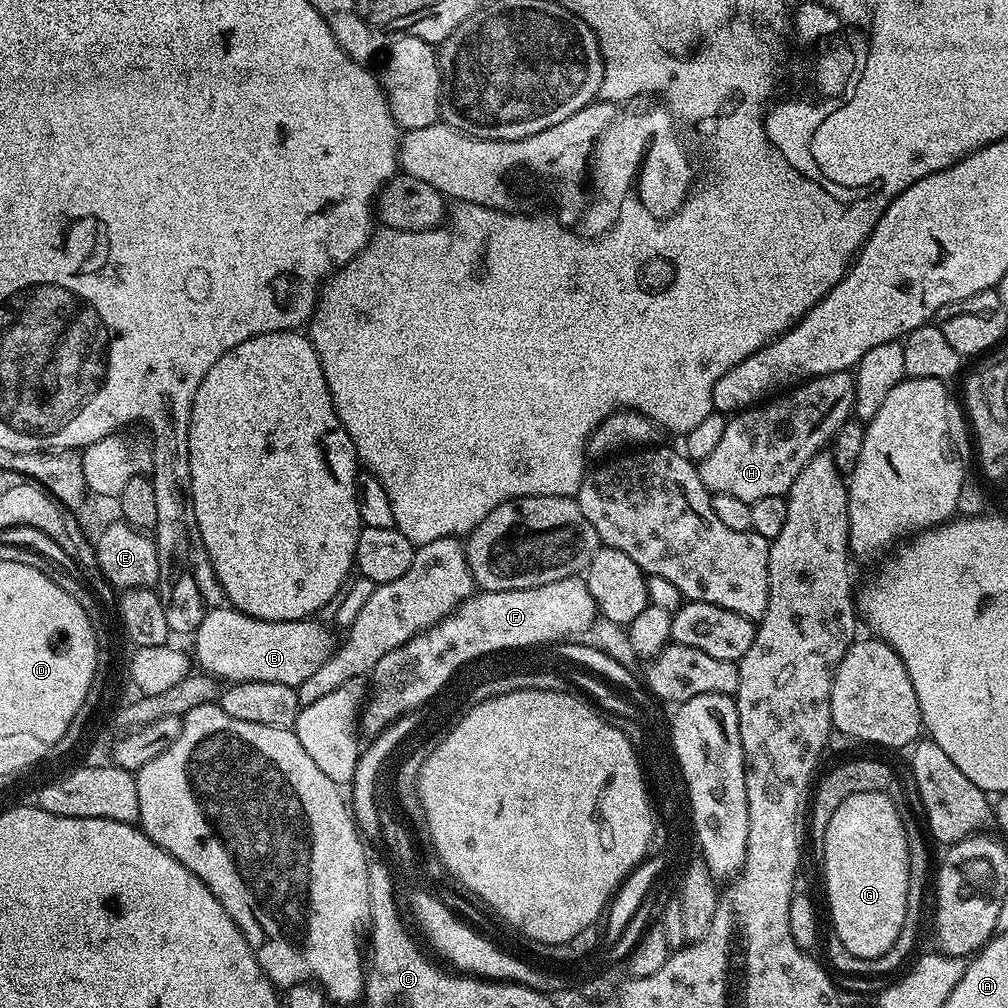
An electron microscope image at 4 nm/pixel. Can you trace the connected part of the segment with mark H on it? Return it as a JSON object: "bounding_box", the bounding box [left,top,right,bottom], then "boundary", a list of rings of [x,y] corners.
{"bounding_box":[699,371,855,505],"boundary":[[[851,371],[835,372],[815,376],[767,402],[744,409],[727,421],[718,446],[704,460],[699,461],[700,481],[713,494],[731,494],[733,498],[742,498],[742,502],[750,505],[762,498],[787,497],[790,486],[794,486],[794,478],[802,474],[802,466],[825,451],[836,431],[853,415],[852,403],[855,397],[855,375]]]}

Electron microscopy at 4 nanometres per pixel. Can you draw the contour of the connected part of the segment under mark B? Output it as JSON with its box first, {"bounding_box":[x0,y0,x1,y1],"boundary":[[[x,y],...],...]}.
{"bounding_box":[194,606,338,688],"boundary":[[[231,606],[211,608],[202,618],[202,622],[196,627],[194,639],[196,639],[196,654],[194,660],[199,671],[215,676],[217,681],[231,682],[282,682],[282,686],[299,688],[326,658],[330,658],[338,647],[337,637],[332,637],[332,632],[324,624],[319,624],[319,619],[287,620],[286,622],[270,622],[259,620],[253,616],[247,616]]]}

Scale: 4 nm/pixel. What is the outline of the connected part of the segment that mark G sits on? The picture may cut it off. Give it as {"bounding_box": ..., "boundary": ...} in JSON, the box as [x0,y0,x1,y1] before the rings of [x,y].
{"bounding_box":[823,792,908,960],"boundary":[[[888,792],[850,794],[823,829],[824,888],[828,891],[828,912],[832,915],[835,939],[851,956],[863,960],[878,958],[898,942],[908,901],[908,839],[902,818],[898,818],[895,799]]]}

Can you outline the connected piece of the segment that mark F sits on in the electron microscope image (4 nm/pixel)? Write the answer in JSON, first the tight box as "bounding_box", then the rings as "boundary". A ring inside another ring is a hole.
{"bounding_box":[359,575,597,737],"boundary":[[[579,575],[567,576],[558,582],[546,582],[542,586],[522,590],[477,591],[467,596],[451,614],[443,616],[434,626],[410,638],[410,642],[390,650],[390,654],[378,658],[370,673],[370,695],[360,713],[359,731],[365,737],[376,737],[400,716],[423,709],[422,706],[427,700],[436,700],[444,692],[449,681],[461,667],[471,664],[474,660],[488,658],[492,653],[533,649],[537,646],[551,645],[553,642],[567,641],[569,638],[576,638],[597,619],[594,594],[590,594],[587,579]]]}

